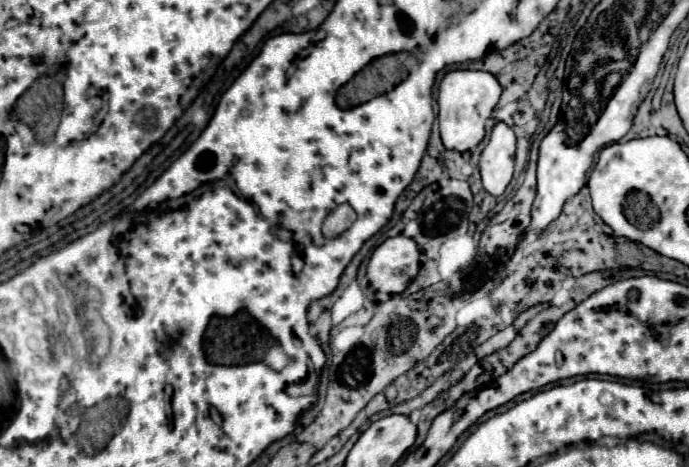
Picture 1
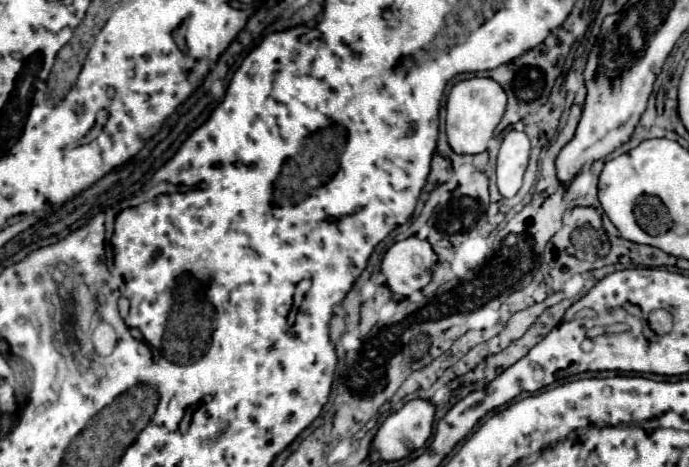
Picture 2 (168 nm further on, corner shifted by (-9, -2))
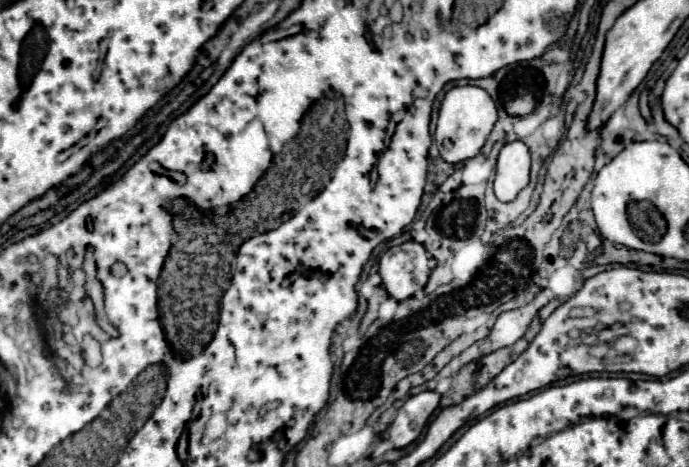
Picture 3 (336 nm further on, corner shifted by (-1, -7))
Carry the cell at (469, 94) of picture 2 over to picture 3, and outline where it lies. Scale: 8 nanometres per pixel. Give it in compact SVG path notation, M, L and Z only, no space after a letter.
M470 84L454 86L452 90L446 92L446 96L440 104L438 124L436 124L436 132L434 132L440 156L452 164L474 158L482 150L496 120L498 120L496 104L486 90L482 90L478 86L470 86Z

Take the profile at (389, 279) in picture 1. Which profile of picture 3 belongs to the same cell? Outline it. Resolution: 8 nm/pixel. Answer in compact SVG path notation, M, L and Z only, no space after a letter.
M404 242L390 248L380 258L378 272L382 276L384 290L396 300L406 300L426 286L430 276L430 258L422 244Z

